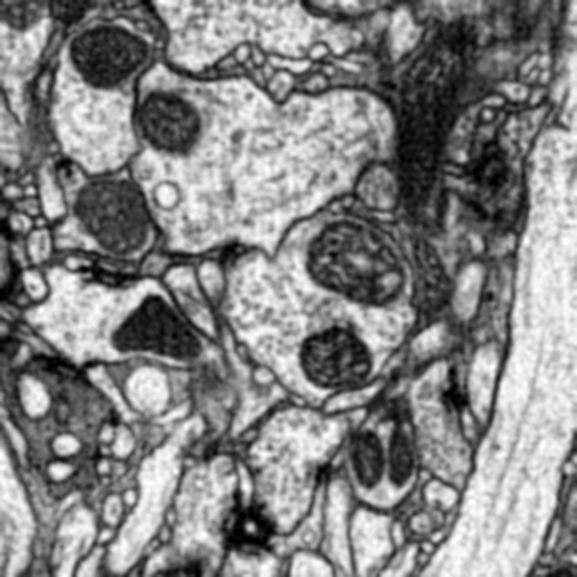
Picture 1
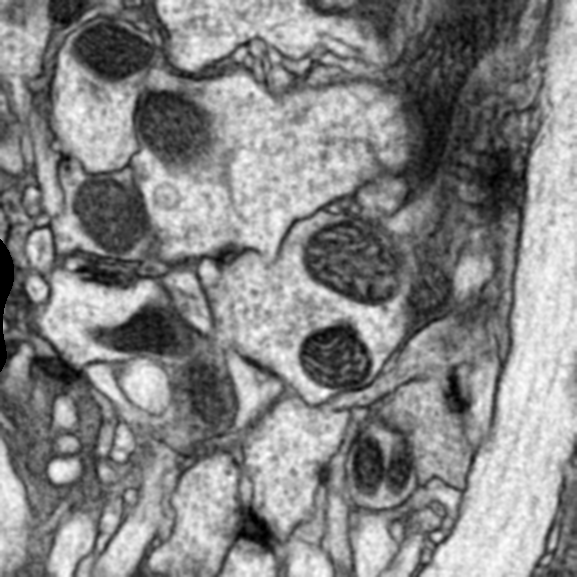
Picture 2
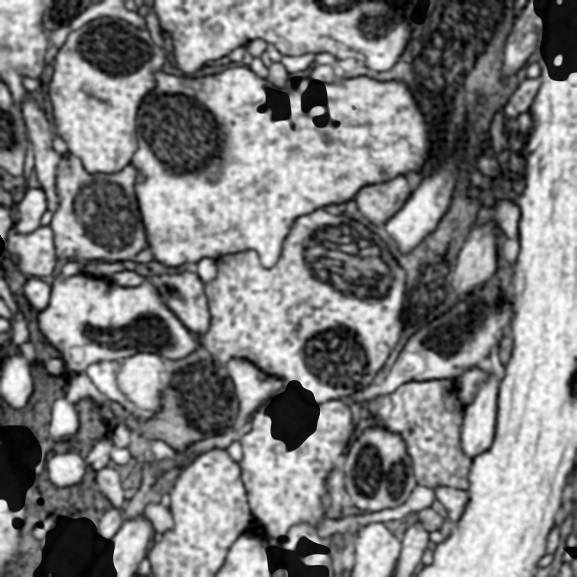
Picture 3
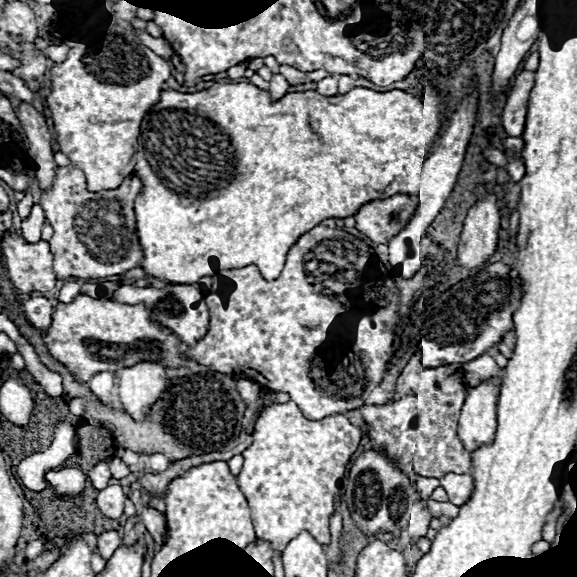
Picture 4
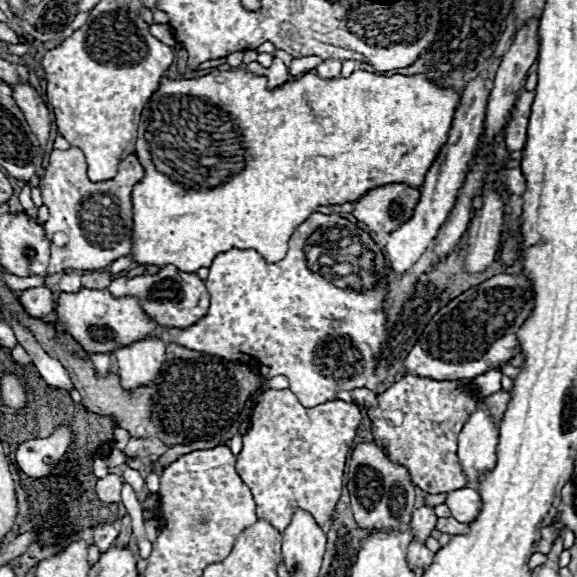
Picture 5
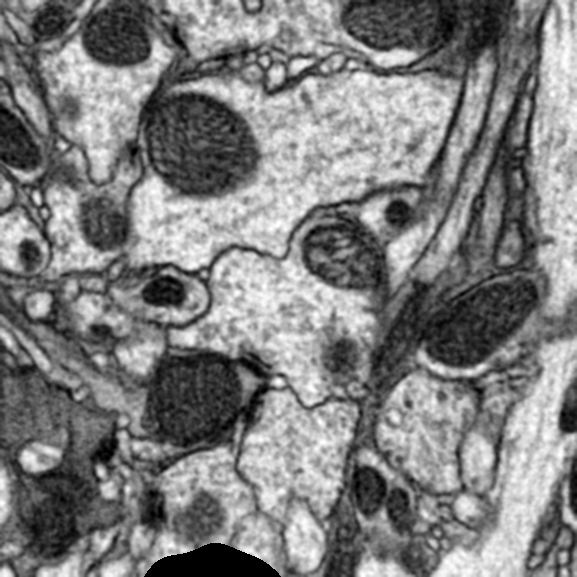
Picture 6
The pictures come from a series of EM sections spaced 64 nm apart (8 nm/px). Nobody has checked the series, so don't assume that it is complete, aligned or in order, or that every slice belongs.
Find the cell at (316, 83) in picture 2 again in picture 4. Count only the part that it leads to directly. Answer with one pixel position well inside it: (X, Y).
(329, 86)

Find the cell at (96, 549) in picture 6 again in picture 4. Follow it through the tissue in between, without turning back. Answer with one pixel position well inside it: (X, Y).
(109, 542)

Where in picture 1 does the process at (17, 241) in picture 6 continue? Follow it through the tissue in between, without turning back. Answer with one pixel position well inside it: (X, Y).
(40, 244)

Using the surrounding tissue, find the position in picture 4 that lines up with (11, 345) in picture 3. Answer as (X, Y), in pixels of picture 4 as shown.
(12, 359)

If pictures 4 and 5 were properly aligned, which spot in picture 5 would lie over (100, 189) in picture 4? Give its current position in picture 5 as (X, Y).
(99, 175)

